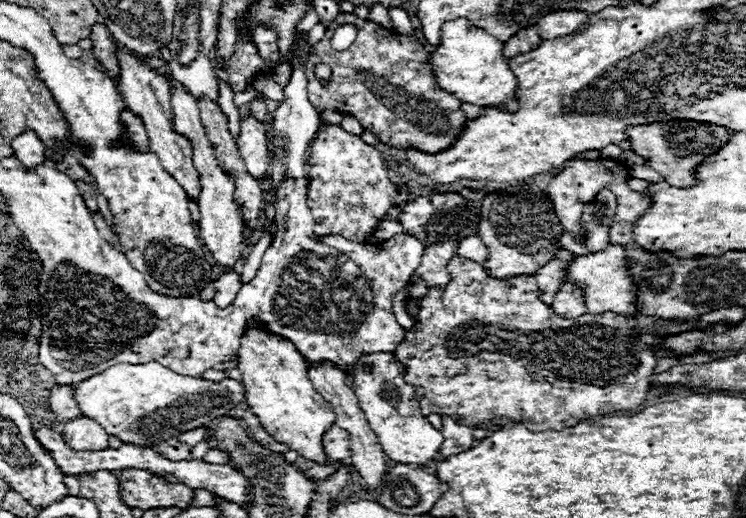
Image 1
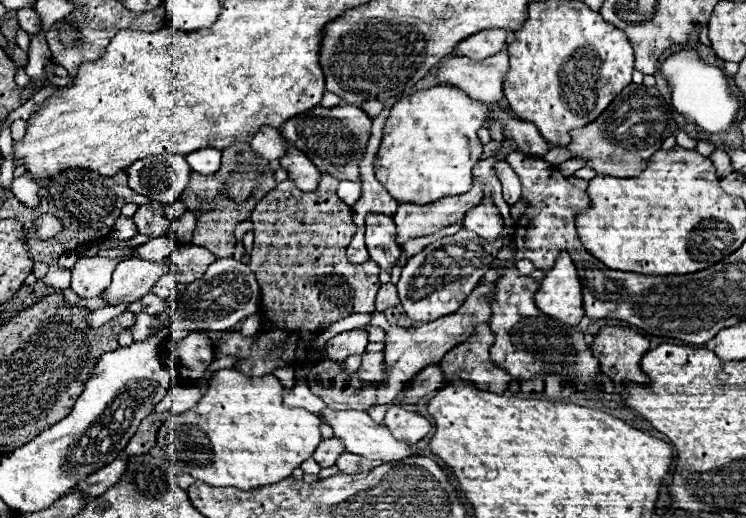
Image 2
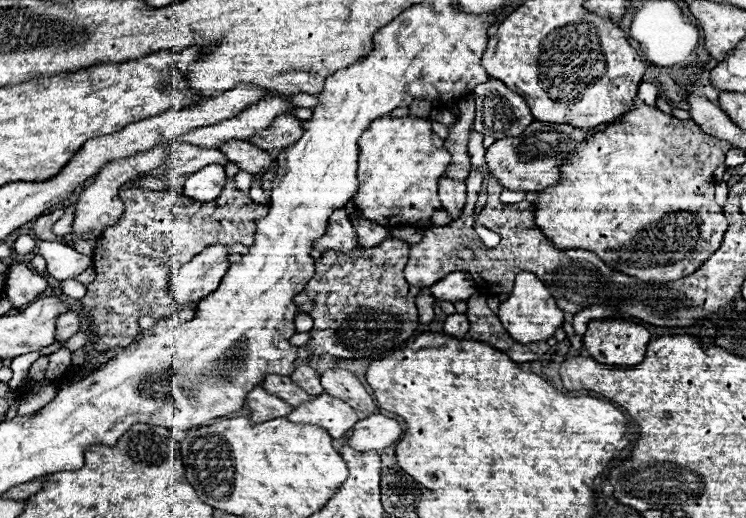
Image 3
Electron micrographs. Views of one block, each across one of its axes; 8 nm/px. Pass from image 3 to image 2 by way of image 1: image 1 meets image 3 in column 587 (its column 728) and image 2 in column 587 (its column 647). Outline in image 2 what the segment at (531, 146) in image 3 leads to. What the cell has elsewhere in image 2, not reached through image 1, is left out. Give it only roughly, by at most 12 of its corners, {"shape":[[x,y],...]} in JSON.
{"shape":[[630,84],[592,124],[572,158],[630,178],[670,136],[666,98]]}

